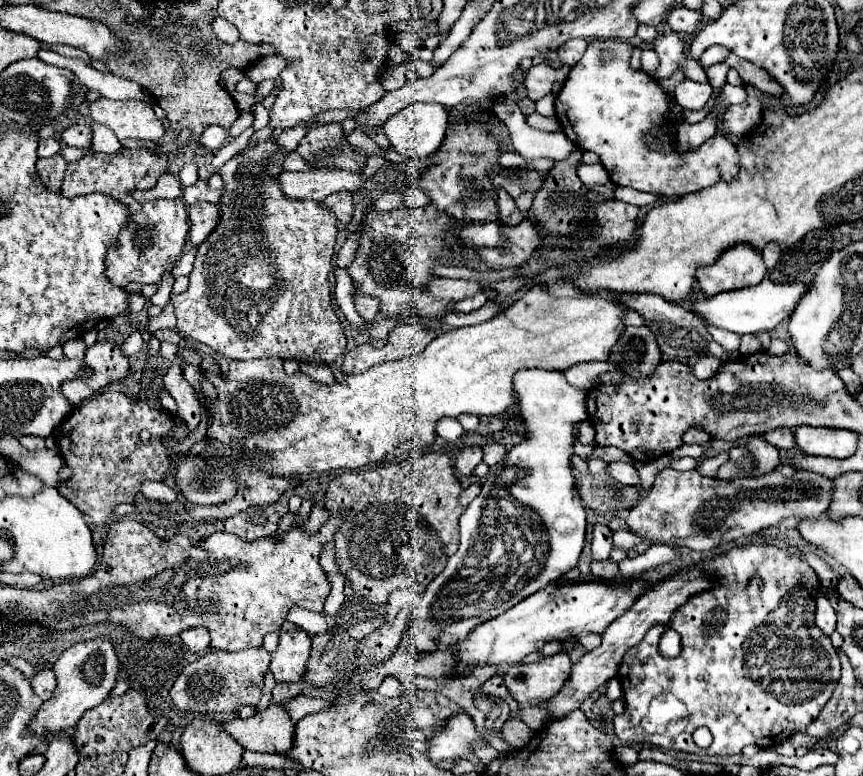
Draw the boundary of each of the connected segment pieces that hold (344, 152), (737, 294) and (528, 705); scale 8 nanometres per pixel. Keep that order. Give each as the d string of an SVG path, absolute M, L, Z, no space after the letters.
M314 125L295 151L304 159L317 162L318 166L362 172L367 158L354 152L351 145L345 145L343 131L341 140L335 136L341 136L341 125Z
M765 278L757 286L741 288L741 290L731 290L731 292L721 292L713 298L697 300L693 304L693 312L701 316L707 324L721 326L729 332L735 334L755 334L755 332L769 332L773 330L779 322L791 316L795 310L797 302L803 298L803 294L809 292L809 284L803 282L773 282Z
M559 652L553 656L543 656L539 662L533 664L513 664L509 666L509 670L503 676L505 688L509 690L511 698L515 698L519 702L519 706L523 708L523 722L531 728L531 730L541 730L545 726L545 710L543 708L535 708L537 702L547 702L549 698L553 698L561 688L563 682L567 682L571 674L571 658L567 652Z

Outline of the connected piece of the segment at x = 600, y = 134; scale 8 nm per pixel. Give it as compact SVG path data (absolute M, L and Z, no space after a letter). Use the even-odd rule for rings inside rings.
M621 40L589 42L583 58L571 68L555 100L555 114L567 138L577 148L599 154L601 164L617 186L631 186L641 192L675 198L713 186L719 180L731 180L739 170L737 150L721 132L687 154L681 154L677 144L661 146L659 150L643 146L643 134L663 124L663 114L671 98L659 88L653 76L627 64L631 52L633 46ZM601 50L611 50L613 58L601 62L597 58Z

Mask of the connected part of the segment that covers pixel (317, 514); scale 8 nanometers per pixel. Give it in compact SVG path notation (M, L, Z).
M314 502L311 508L310 518L305 522L304 528L308 534L315 534L317 530L328 520L330 512Z

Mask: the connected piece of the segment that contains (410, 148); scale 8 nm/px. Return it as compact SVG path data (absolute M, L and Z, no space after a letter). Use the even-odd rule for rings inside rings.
M415 102L415 104L405 106L405 110L397 112L393 118L389 118L389 122L385 122L385 126L383 126L383 134L391 140L393 148L403 158L407 158L407 160L425 158L425 156L435 154L441 148L441 144L445 140L447 124L449 124L449 116L441 104Z

